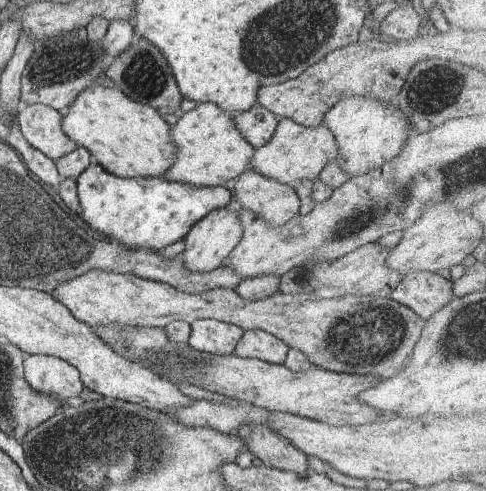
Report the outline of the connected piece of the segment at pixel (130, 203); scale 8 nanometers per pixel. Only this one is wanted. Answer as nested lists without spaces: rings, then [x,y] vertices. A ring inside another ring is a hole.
[[[94,161],[75,176],[75,181],[82,210],[80,221],[128,248],[162,251],[183,239],[212,210],[230,203],[230,191],[226,187],[192,186],[162,177],[125,179],[110,174]]]

